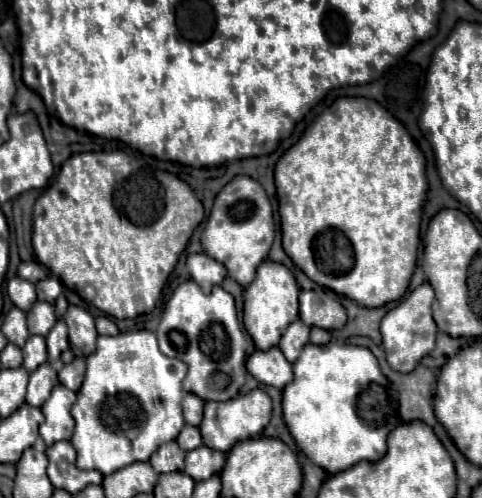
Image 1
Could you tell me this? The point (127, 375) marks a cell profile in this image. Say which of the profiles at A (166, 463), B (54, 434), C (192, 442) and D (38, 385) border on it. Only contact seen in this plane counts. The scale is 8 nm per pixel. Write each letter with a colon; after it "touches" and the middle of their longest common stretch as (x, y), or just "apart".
A: touches (159, 447)
B: touches (73, 417)
C: touches (180, 432)
D: apart

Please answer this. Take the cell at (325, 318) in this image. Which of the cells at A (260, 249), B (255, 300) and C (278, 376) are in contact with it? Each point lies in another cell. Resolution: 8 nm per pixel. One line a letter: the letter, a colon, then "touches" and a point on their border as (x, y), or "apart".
A: apart
B: touches (298, 304)
C: apart

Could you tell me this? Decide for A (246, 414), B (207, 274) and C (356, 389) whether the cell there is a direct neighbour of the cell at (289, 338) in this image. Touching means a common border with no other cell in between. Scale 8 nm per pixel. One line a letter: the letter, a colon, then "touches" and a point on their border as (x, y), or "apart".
A: apart
B: apart
C: touches (300, 353)

